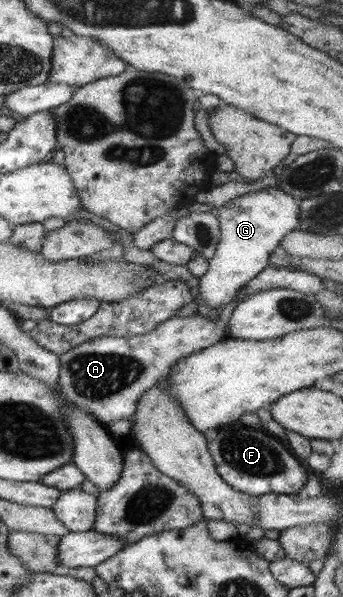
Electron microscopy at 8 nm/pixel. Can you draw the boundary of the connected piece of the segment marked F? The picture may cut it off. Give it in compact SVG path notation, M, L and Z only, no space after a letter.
M235 428L231 432L216 430L211 435L211 442L209 437L208 449L221 478L233 488L254 497L269 493L297 495L307 483L310 469L282 440L260 428Z

